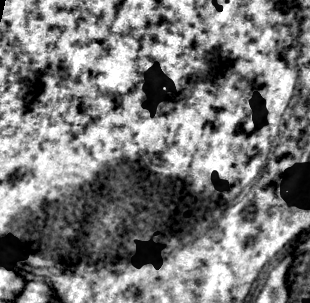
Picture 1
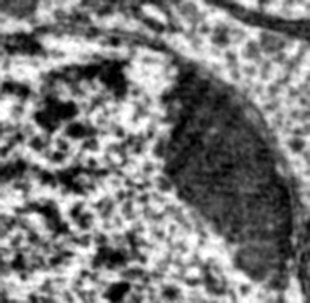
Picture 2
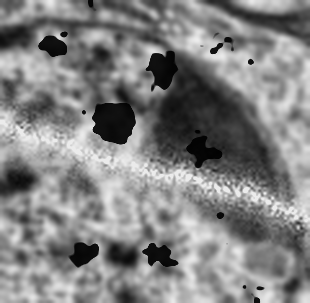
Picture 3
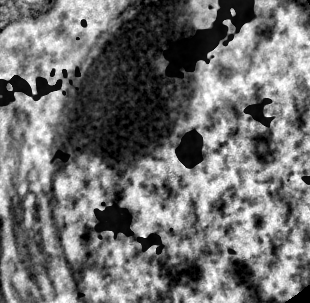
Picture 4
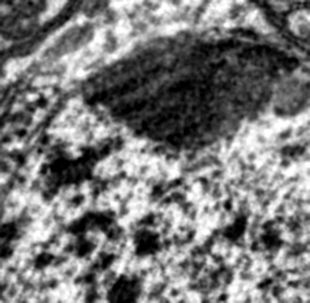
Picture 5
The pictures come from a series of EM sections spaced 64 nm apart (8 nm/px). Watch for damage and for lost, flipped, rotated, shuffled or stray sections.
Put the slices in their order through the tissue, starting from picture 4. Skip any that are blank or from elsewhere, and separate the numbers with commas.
4, 3, 5, 2, 1

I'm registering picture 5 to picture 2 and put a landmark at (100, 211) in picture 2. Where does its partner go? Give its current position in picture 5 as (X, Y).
(191, 224)

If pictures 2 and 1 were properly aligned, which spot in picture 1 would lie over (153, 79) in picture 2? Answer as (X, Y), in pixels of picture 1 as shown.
(226, 168)

